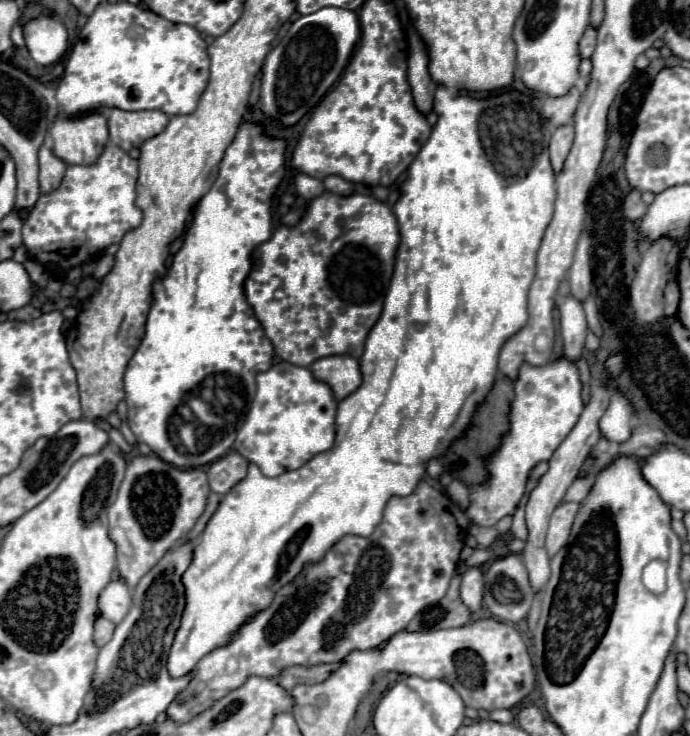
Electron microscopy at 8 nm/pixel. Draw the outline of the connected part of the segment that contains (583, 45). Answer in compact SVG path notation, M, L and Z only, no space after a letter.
M587 27L587 31L585 31L585 35L581 37L581 41L579 41L579 49L581 49L581 57L589 57L591 53L593 53L593 49L595 49L595 35L597 35L597 29L595 27Z

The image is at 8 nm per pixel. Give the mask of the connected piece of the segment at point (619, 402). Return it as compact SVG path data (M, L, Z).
M613 393L609 409L605 411L605 415L599 421L601 435L605 435L611 441L627 441L631 435L631 427L629 427L631 415L633 415L633 407L625 399L625 395Z

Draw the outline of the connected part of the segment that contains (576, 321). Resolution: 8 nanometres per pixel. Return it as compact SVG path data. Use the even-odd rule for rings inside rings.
M567 297L559 305L561 311L561 335L565 341L565 357L571 361L579 361L585 345L585 335L587 335L587 321L583 307L577 299Z

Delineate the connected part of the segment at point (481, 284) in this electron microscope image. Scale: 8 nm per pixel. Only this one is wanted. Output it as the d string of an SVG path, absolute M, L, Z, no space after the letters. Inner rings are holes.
M507 89L501 93L493 93L487 99L473 99L469 95L455 97L451 101L451 107L439 115L437 125L431 131L429 141L421 147L419 155L407 169L407 177L401 183L401 197L393 205L393 215L399 225L401 243L397 249L397 261L395 261L395 273L389 285L389 293L385 297L385 307L375 323L375 327L369 331L365 339L365 351L359 361L363 381L357 391L347 395L337 403L337 415L335 415L335 443L329 451L315 455L311 461L307 461L303 467L287 471L279 477L265 477L255 463L249 463L247 475L231 487L227 495L223 495L217 511L207 521L201 539L193 547L193 559L191 567L183 573L183 587L187 595L187 607L183 609L183 623L179 625L179 631L175 631L175 643L171 645L171 655L167 655L167 671L171 677L183 677L195 669L199 659L203 655L211 653L215 647L223 647L231 643L231 635L247 623L247 619L255 617L263 607L271 605L271 599L277 595L281 587L291 583L295 575L303 569L307 563L319 563L323 555L345 535L359 535L369 537L371 531L379 525L383 517L385 503L391 497L407 497L413 493L417 483L425 477L427 461L433 457L445 455L451 441L465 435L469 429L475 411L479 409L479 403L487 397L495 383L497 375L497 359L503 343L527 323L527 291L531 285L531 279L535 277L535 255L539 251L539 243L543 241L543 231L547 229L547 223L551 223L553 215L553 203L555 203L555 173L549 163L549 145L551 131L547 129L547 119L541 113L539 97L525 97L519 91Z

